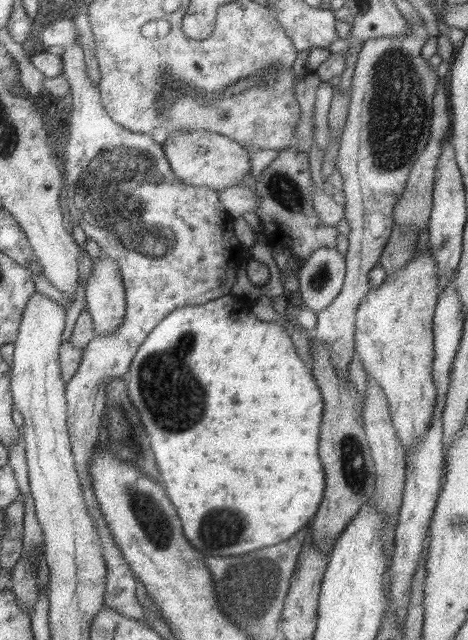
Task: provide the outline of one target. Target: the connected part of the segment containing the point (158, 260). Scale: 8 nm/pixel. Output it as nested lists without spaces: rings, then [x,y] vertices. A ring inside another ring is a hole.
[[[62,18],[53,27],[43,30],[35,27],[35,34],[38,42],[44,48],[60,46],[64,50],[61,54],[63,62],[61,74],[70,86],[72,96],[70,110],[68,110],[68,140],[65,146],[68,210],[84,235],[97,243],[100,252],[117,262],[125,290],[125,311],[124,320],[114,334],[95,334],[85,344],[74,376],[65,382],[66,434],[68,434],[74,470],[82,485],[84,506],[96,525],[103,548],[102,558],[106,564],[104,606],[144,623],[143,611],[134,595],[136,579],[126,561],[122,559],[121,552],[113,543],[112,535],[109,534],[89,483],[88,464],[94,452],[101,415],[105,409],[105,390],[113,378],[121,378],[128,372],[131,360],[140,343],[145,340],[154,325],[169,312],[175,308],[202,304],[231,293],[230,287],[235,282],[236,270],[242,263],[245,263],[243,255],[245,247],[236,239],[232,223],[234,218],[221,205],[215,190],[205,186],[182,183],[171,171],[161,145],[154,142],[150,135],[130,132],[108,116],[101,103],[98,88],[92,84],[93,80],[85,71],[83,50],[75,39],[77,34],[74,34],[74,30],[73,20]]]

